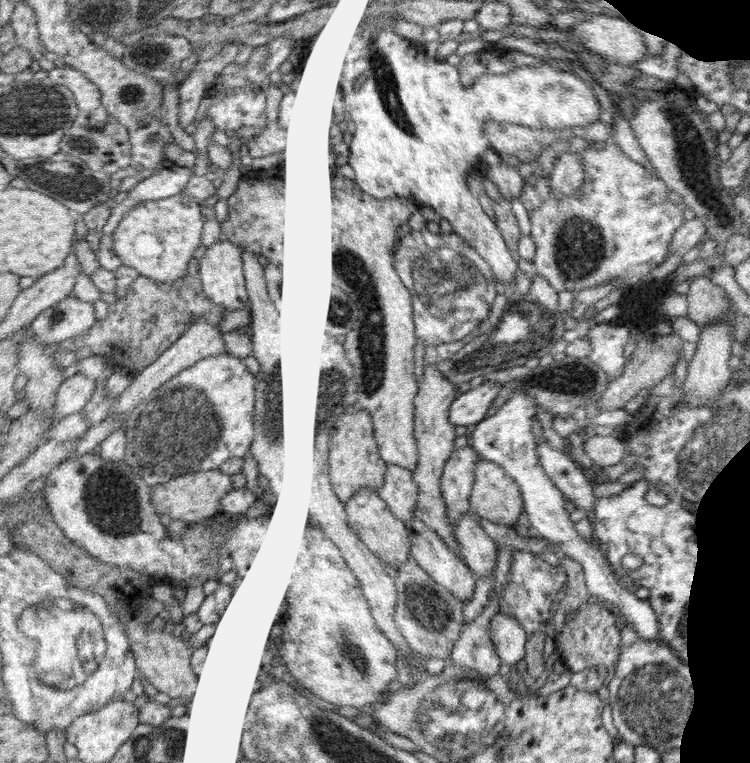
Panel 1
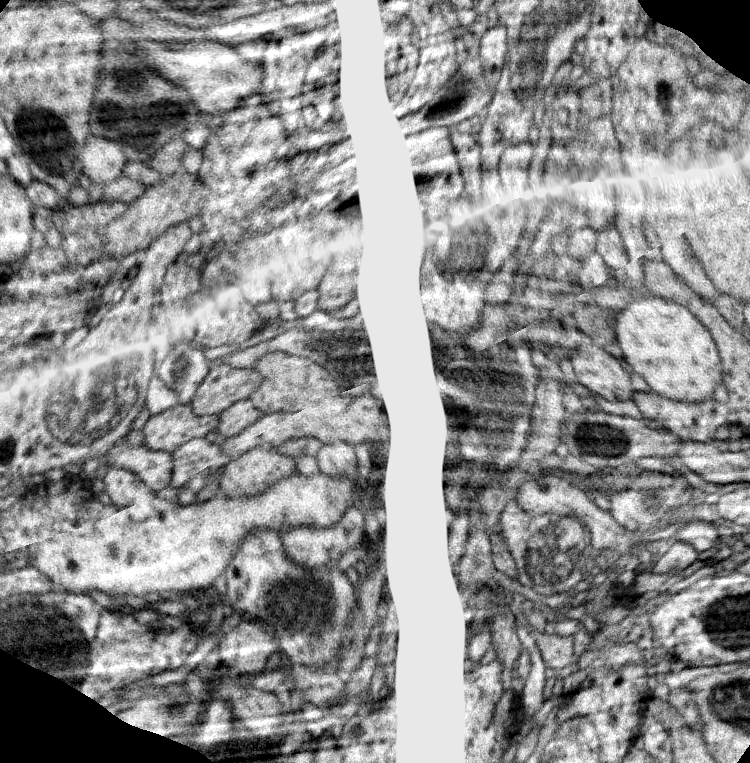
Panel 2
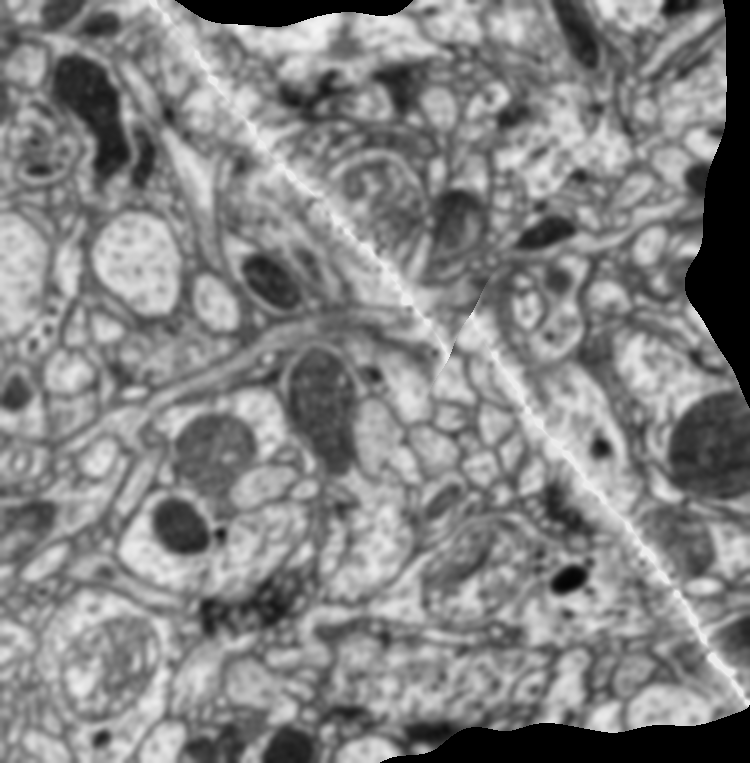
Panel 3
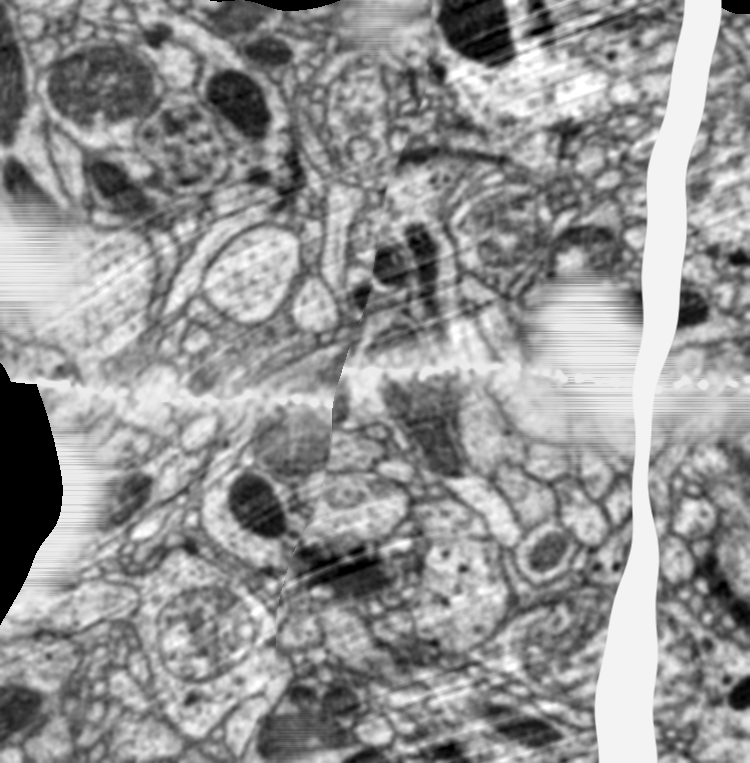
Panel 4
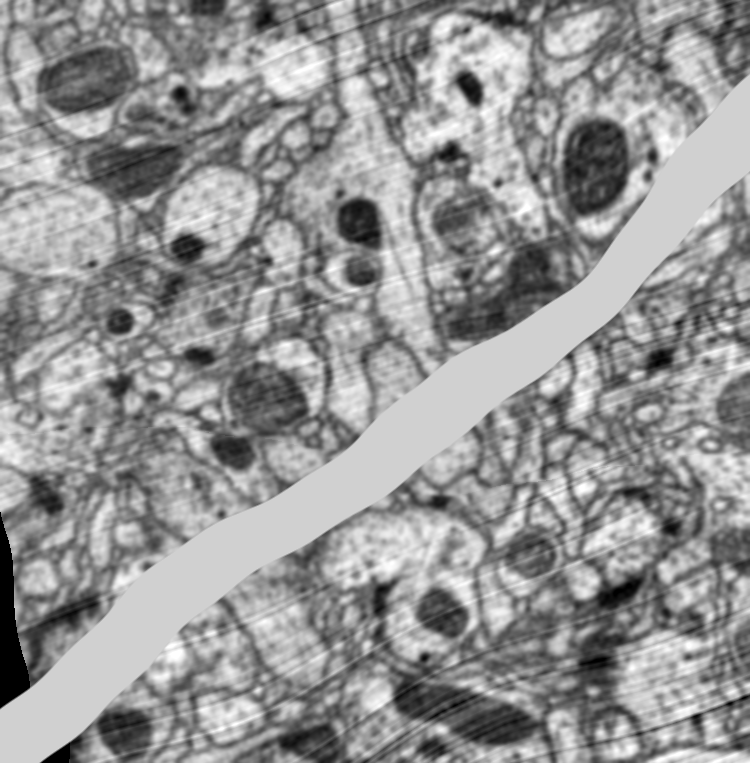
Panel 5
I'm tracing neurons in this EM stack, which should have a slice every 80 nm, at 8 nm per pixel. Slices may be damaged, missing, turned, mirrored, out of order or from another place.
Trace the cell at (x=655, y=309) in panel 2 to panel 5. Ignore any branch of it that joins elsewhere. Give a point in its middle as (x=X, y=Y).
(x=209, y=216)

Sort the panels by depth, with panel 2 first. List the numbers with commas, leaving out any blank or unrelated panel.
2, 3, 4, 1, 5

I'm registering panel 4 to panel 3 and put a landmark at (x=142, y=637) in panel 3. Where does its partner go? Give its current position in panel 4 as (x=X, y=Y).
(x=236, y=610)

